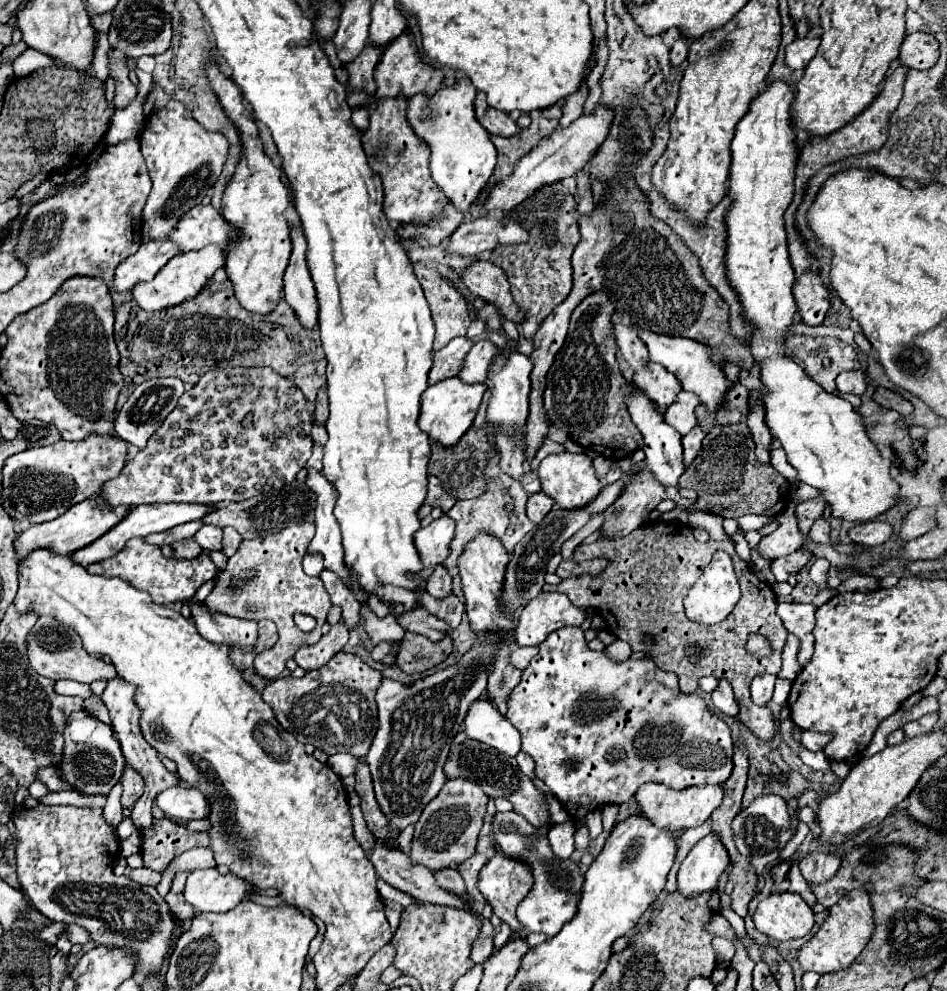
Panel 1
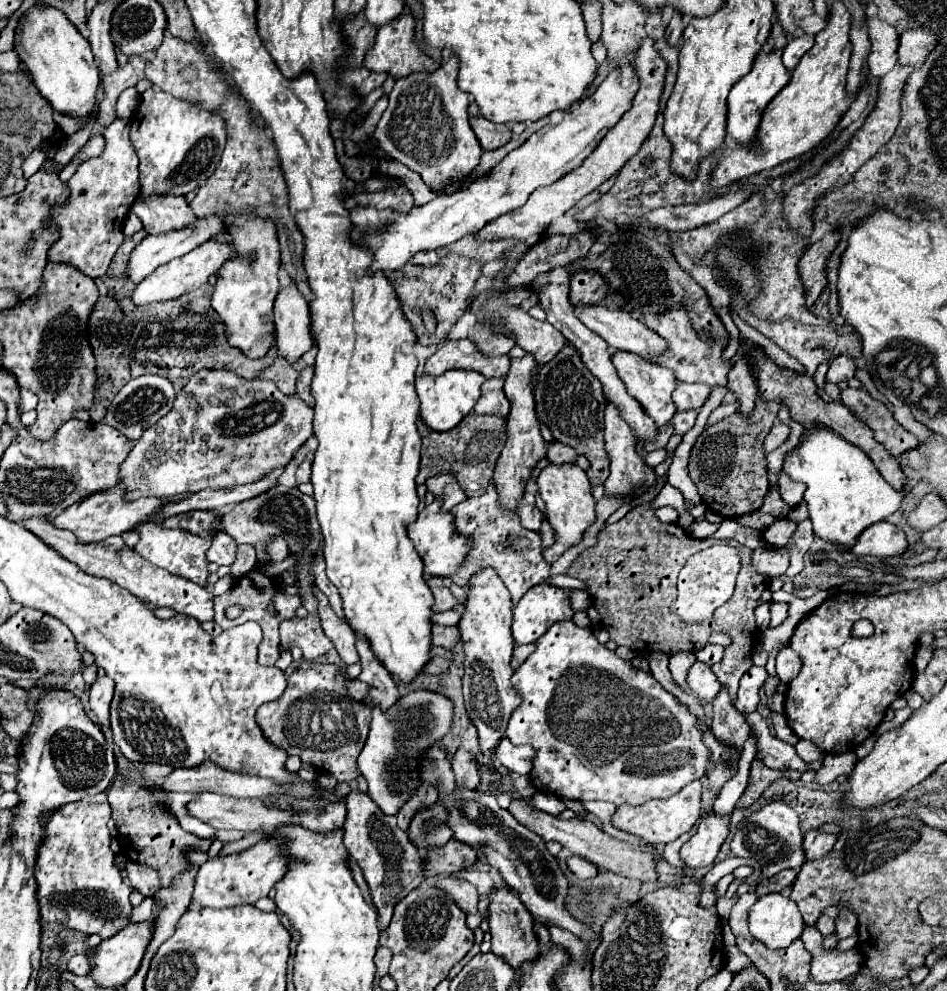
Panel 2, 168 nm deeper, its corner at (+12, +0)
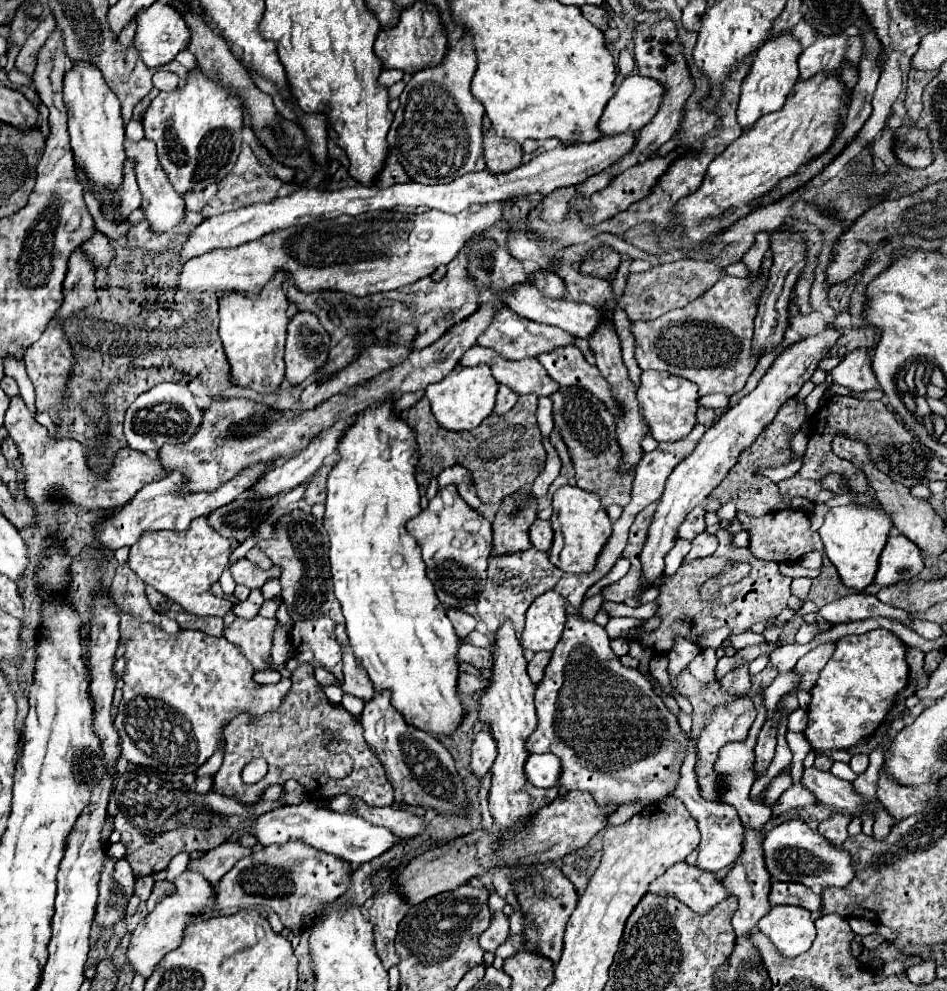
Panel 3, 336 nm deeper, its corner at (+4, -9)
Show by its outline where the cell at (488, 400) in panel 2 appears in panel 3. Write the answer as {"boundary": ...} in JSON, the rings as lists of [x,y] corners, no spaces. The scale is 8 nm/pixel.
{"boundary":[[[499,386],[493,414],[503,414],[503,412],[507,412],[509,408],[513,408],[515,402],[517,402],[517,394],[515,394],[513,390],[509,390],[507,386]]]}

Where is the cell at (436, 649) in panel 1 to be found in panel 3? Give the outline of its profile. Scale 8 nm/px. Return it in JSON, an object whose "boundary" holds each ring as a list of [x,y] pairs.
{"boundary":[[[459,662],[459,682],[457,690],[459,694],[481,694],[487,686],[487,680],[481,678],[479,670],[467,662]]]}

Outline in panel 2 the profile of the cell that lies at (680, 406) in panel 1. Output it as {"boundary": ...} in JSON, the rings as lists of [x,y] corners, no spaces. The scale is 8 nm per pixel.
{"boundary":[[[679,383],[679,387],[673,391],[673,401],[677,403],[679,411],[687,409],[699,409],[711,395],[711,387],[707,385],[687,385]]]}

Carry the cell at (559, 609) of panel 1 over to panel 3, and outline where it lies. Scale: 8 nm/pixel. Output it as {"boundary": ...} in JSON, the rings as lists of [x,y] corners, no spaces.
{"boundary":[[[555,590],[541,594],[527,610],[527,622],[521,634],[523,648],[531,652],[553,650],[561,638],[569,614],[567,600]]]}

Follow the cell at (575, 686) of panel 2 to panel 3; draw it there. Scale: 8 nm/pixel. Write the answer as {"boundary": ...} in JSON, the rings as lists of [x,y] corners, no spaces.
{"boundary":[[[569,616],[563,636],[553,650],[551,662],[547,664],[545,676],[537,684],[535,708],[539,724],[531,738],[527,738],[527,750],[551,752],[561,760],[559,784],[565,790],[589,792],[599,808],[619,808],[631,802],[653,806],[673,794],[679,782],[679,770],[683,766],[689,738],[679,726],[679,720],[653,692],[641,672],[619,662],[609,646],[605,628],[599,624]]]}

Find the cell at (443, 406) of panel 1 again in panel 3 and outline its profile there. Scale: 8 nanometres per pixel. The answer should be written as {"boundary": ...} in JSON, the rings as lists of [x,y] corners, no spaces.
{"boundary":[[[487,364],[475,366],[475,368],[459,368],[445,376],[441,382],[431,384],[425,388],[425,394],[431,402],[431,410],[437,418],[437,424],[445,430],[473,430],[477,428],[483,418],[487,418],[493,410],[495,404],[495,394],[497,394],[497,382],[491,376],[491,370]]]}

